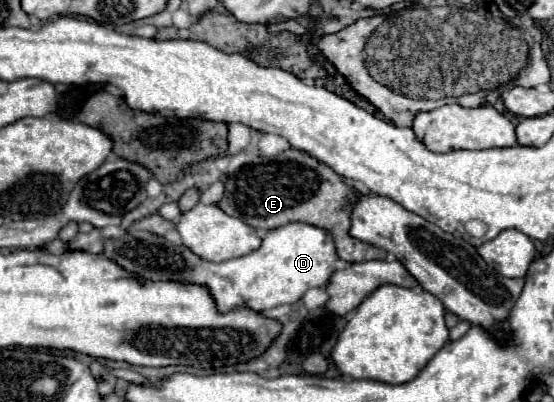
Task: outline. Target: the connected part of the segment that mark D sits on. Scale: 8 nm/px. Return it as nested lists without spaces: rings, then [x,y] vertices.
[[[293,222],[291,226],[281,226],[279,230],[269,230],[261,246],[247,256],[239,256],[227,262],[205,262],[185,246],[171,244],[163,236],[149,234],[145,238],[135,238],[125,232],[121,238],[105,238],[103,254],[119,264],[123,270],[143,280],[173,280],[181,284],[199,284],[209,290],[215,306],[221,314],[251,308],[253,312],[265,312],[281,304],[295,304],[303,298],[309,288],[319,288],[331,278],[335,258],[335,246],[323,230]]]

